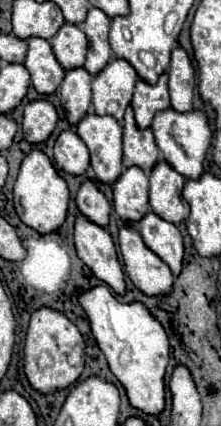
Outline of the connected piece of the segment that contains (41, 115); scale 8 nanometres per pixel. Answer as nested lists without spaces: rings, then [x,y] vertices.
[[[40,98],[26,104],[22,130],[28,142],[44,142],[56,128],[56,122],[58,122],[58,114],[52,102]]]

